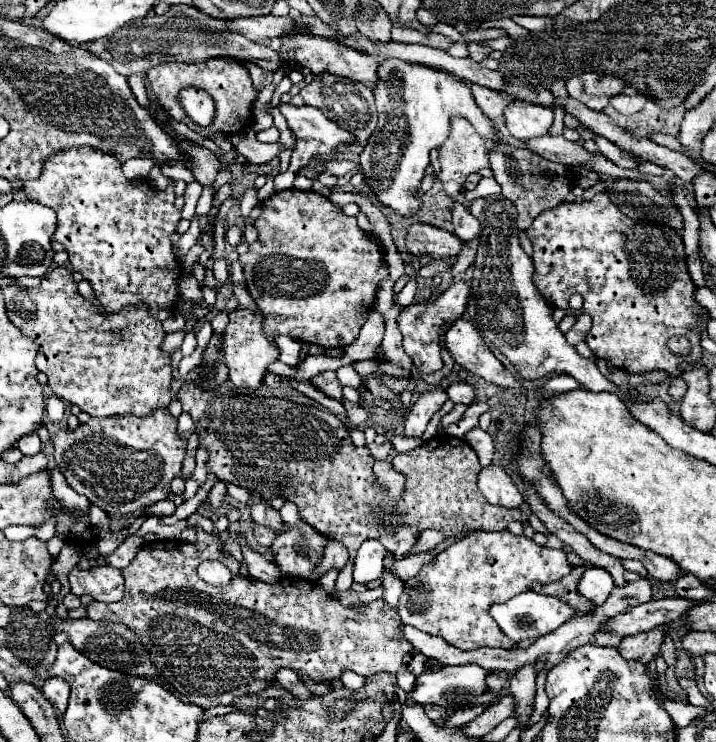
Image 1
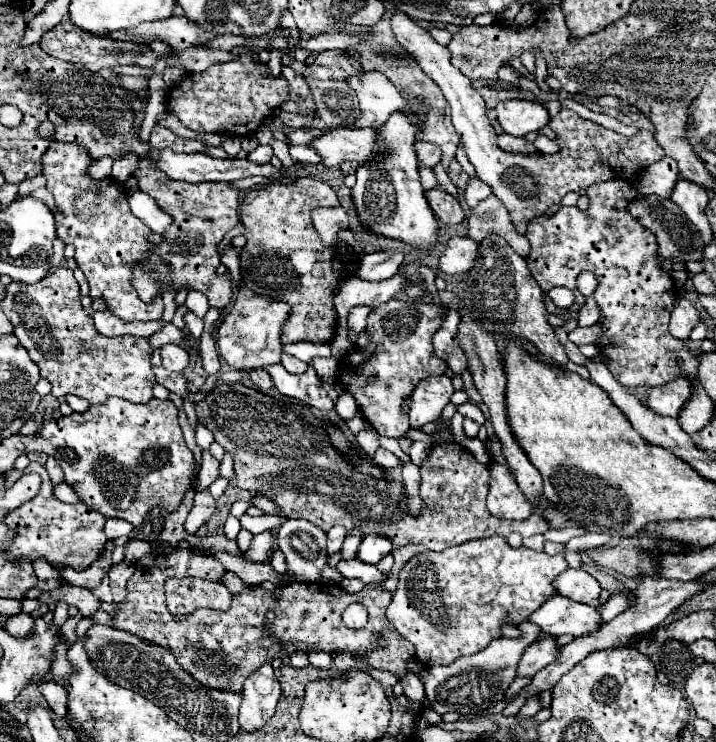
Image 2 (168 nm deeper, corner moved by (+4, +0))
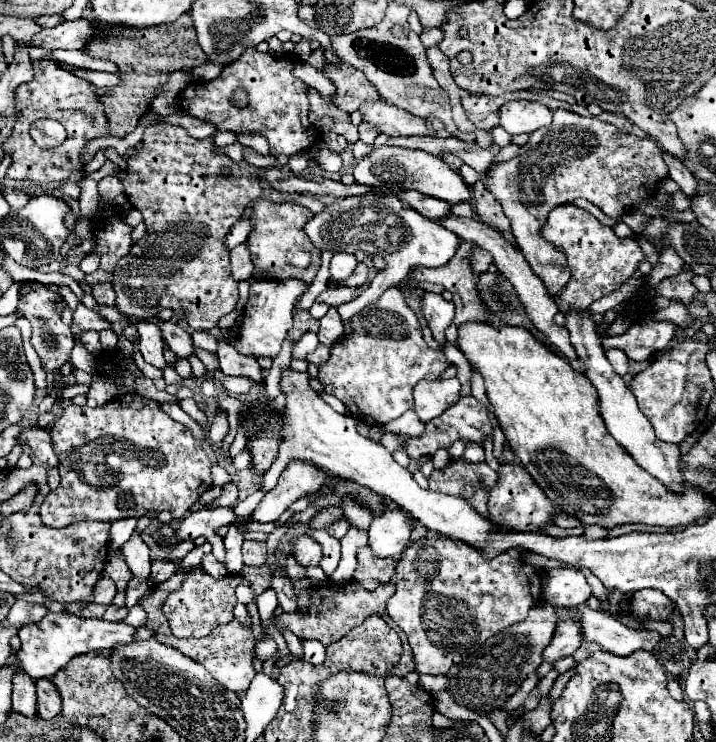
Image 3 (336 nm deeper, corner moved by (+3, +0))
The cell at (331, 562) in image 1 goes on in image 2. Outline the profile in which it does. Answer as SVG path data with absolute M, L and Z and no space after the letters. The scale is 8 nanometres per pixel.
M335 525L331 531L327 531L327 553L329 555L333 555L335 551L341 549L345 535L347 535L347 531L341 525Z

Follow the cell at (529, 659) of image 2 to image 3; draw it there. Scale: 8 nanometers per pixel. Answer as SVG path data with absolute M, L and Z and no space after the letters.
M574 621L558 623L550 645L542 653L542 659L548 663L556 663L558 659L572 655L580 647L580 643L582 643L582 635L580 635L578 623L574 623Z

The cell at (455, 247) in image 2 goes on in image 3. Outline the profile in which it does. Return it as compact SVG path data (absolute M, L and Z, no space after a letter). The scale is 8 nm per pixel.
M474 247L474 251L470 251L470 267L474 273L484 273L488 271L492 263L492 255L486 253L486 249L482 247Z

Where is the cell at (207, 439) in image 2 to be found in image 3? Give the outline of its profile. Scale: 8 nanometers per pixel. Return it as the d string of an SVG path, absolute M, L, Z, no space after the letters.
M184 399L184 401L180 401L178 403L200 427L206 427L208 425L208 417L206 417L206 413L196 405L196 401L194 399Z

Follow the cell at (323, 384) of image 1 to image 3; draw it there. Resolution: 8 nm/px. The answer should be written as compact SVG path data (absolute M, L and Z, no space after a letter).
M318 345L318 349L314 353L310 353L306 361L314 363L314 365L322 365L322 363L326 363L326 359L330 359L328 353L330 353L330 349L326 345Z

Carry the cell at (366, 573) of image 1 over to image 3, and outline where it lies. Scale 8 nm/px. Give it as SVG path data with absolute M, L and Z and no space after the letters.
M386 509L372 521L368 545L378 557L398 557L410 539L410 529L412 527L402 509Z

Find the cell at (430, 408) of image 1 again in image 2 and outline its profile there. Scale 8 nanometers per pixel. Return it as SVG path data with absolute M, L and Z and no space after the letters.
M447 375L423 379L411 395L411 409L409 409L411 427L419 429L429 421L439 419L443 407L451 401L453 391L455 391L453 383Z

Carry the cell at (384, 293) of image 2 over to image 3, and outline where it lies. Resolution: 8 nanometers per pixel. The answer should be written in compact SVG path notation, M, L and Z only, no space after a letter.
M338 287L334 291L326 289L324 293L320 293L320 297L316 301L324 301L332 307L340 307L342 303L348 303L348 301L356 299L358 293L360 293L360 287Z

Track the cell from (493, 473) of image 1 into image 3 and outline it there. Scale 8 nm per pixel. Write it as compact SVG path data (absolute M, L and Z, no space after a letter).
M502 463L498 469L498 483L488 497L488 511L490 519L500 527L514 531L536 531L538 527L550 523L554 505L550 503L550 499L546 499L542 489L534 483L532 475L522 465Z

